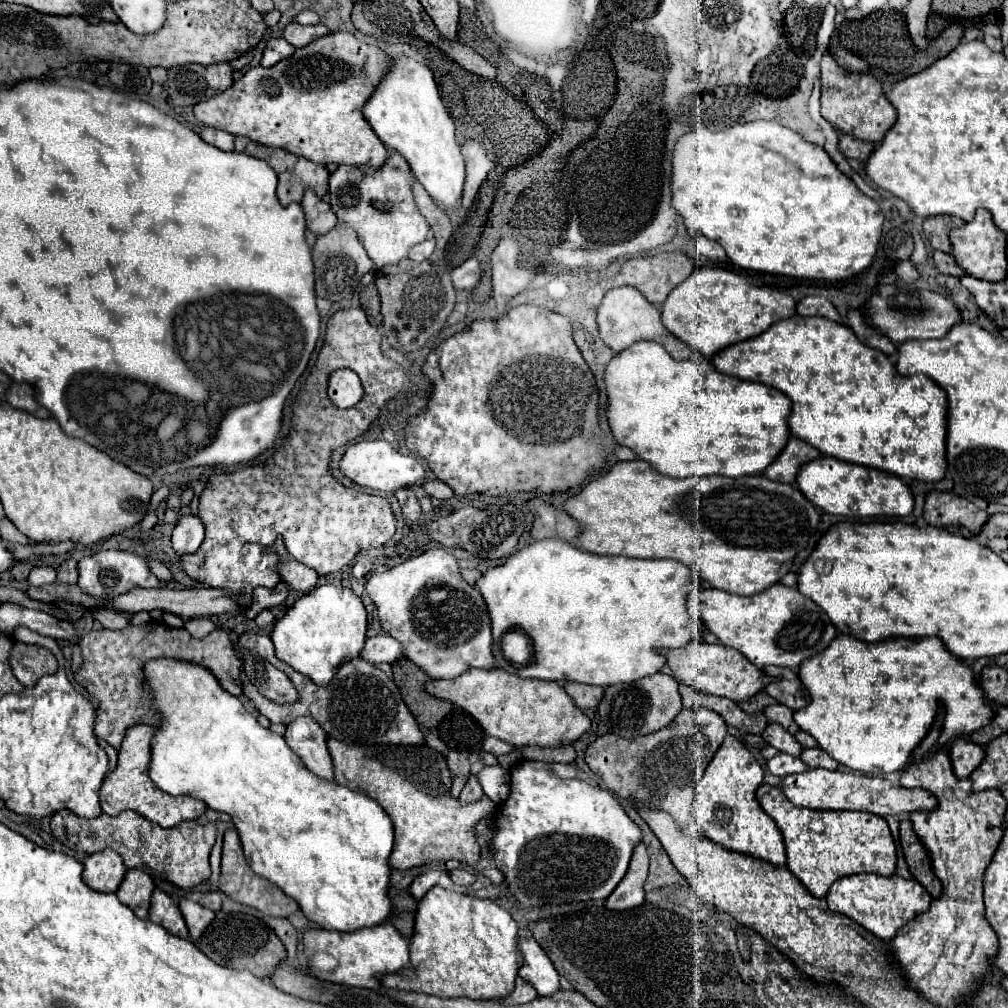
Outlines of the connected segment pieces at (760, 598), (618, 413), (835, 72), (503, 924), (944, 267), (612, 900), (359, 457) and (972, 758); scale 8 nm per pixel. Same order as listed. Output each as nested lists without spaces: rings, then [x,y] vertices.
[[[774,584],[774,588],[766,588],[746,598],[698,586],[688,596],[688,610],[694,618],[698,616],[698,620],[704,622],[718,642],[740,650],[758,668],[768,664],[798,668],[802,660],[822,652],[822,648],[826,648],[826,644],[836,636],[836,628],[826,612],[796,588],[784,584]]]
[[[640,340],[618,352],[604,370],[608,408],[606,418],[614,440],[630,448],[636,458],[648,462],[658,474],[670,478],[688,476],[748,476],[760,474],[774,456],[782,452],[790,432],[786,432],[786,416],[790,414],[790,400],[776,388],[766,384],[740,380],[718,372],[708,358],[694,354],[688,360],[674,360],[658,342]]]
[[[828,52],[824,54],[820,68],[822,68],[822,74],[820,74],[820,82],[822,82],[822,96],[820,96],[822,116],[834,128],[842,130],[844,134],[850,134],[854,138],[878,144],[896,120],[894,106],[888,104],[888,98],[884,96],[880,82],[870,74],[846,72],[844,68],[840,68],[836,64],[836,60]]]
[[[434,886],[418,904],[414,934],[410,938],[408,972],[384,974],[382,986],[438,998],[504,998],[514,990],[514,980],[522,966],[516,938],[518,926],[514,918],[492,900],[480,900]]]
[[[934,250],[934,252],[932,252],[932,260],[934,260],[934,266],[938,268],[938,272],[950,274],[950,276],[964,276],[962,268],[954,262],[954,258],[952,258],[950,254],[944,254],[944,252]]]
[[[640,842],[634,848],[626,876],[622,878],[618,888],[614,888],[614,892],[606,900],[606,908],[610,908],[610,910],[630,910],[630,908],[636,908],[638,904],[644,902],[642,886],[644,886],[644,880],[648,876],[648,864],[650,864],[650,860],[648,860],[646,846]]]
[[[362,440],[356,444],[350,444],[344,456],[340,458],[340,470],[342,474],[352,480],[358,486],[366,486],[380,492],[394,492],[398,488],[414,486],[418,482],[424,482],[424,468],[418,462],[418,458],[404,456],[396,448],[392,448],[384,440]]]
[[[958,738],[956,742],[952,744],[960,744],[962,752],[954,752],[954,756],[962,756],[962,762],[956,760],[956,772],[958,772],[958,778],[968,778],[970,772],[974,772],[974,768],[978,768],[978,764],[982,762],[982,750],[980,746],[974,746],[972,742],[962,742],[962,740],[968,740],[968,738]]]

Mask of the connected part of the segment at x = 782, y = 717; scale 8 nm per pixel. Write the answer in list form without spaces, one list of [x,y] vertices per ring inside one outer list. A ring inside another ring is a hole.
[[[772,704],[772,706],[766,706],[766,708],[764,708],[764,716],[766,716],[770,722],[776,722],[776,724],[780,724],[784,730],[788,730],[790,734],[796,734],[800,728],[794,724],[792,714],[794,714],[794,710],[790,710],[788,706],[782,706],[782,704]]]

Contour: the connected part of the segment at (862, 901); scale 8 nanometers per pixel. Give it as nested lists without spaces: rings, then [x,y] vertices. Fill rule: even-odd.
[[[852,874],[836,880],[830,886],[830,892],[826,896],[828,908],[852,918],[856,924],[862,924],[872,936],[880,940],[892,938],[902,924],[912,920],[916,914],[926,912],[926,908],[932,902],[932,896],[912,878],[900,878],[900,876],[878,876],[878,874]]]

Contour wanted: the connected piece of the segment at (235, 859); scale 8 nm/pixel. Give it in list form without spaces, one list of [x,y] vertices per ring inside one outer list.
[[[228,830],[224,834],[224,848],[222,848],[222,876],[220,876],[220,890],[230,896],[232,900],[258,908],[260,912],[266,912],[268,916],[278,916],[278,918],[288,918],[290,914],[298,912],[298,902],[292,900],[290,896],[286,896],[276,884],[272,884],[266,878],[260,878],[256,872],[252,872],[252,868],[248,866],[244,852],[242,852],[242,844],[240,838],[236,834],[236,830]]]

